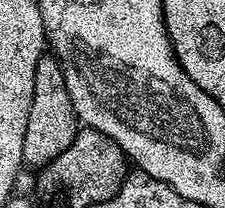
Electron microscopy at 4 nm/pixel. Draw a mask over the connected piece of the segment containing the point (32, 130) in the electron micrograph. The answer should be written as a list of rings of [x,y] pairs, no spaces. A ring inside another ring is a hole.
[[[45,53],[34,68],[34,101],[30,101],[30,121],[26,121],[26,137],[22,140],[24,167],[43,169],[58,153],[64,152],[70,141],[74,141],[78,130],[78,120],[72,102],[70,89],[66,89],[66,77],[56,56]]]

